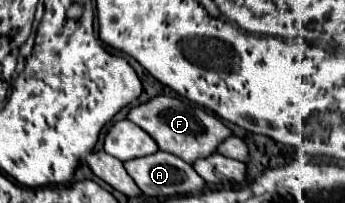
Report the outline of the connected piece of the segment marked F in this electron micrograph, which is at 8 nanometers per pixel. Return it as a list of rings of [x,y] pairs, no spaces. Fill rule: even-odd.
[[[157,95],[147,103],[131,107],[127,119],[139,125],[143,131],[147,131],[155,139],[161,151],[173,153],[187,163],[193,163],[195,159],[201,157],[209,157],[217,149],[217,145],[231,135],[231,131],[215,115],[207,113],[203,107],[191,103],[189,99],[179,99],[169,95]]]

